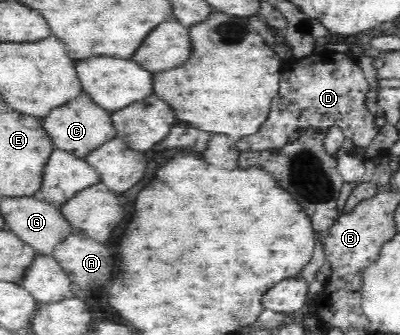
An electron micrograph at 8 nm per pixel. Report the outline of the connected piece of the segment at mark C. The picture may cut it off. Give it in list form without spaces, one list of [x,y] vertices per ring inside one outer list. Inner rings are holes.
[[[82,92],[78,98],[62,104],[62,106],[56,106],[54,110],[50,110],[42,118],[42,128],[50,136],[50,140],[52,140],[52,144],[56,148],[62,148],[62,150],[69,152],[72,156],[82,159],[85,154],[116,136],[114,134],[114,126],[110,124],[112,121],[110,116],[108,116],[109,113],[109,111],[100,108],[95,102],[92,102]]]

